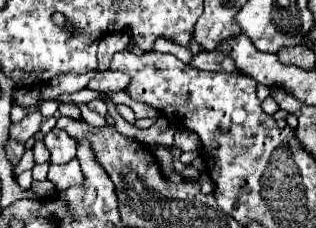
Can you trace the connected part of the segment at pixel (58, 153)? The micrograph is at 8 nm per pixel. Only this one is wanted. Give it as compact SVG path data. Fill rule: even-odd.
M54 127L50 133L46 133L44 143L46 143L48 151L50 151L50 163L60 165L60 163L68 163L70 159L76 157L78 143L62 129Z

